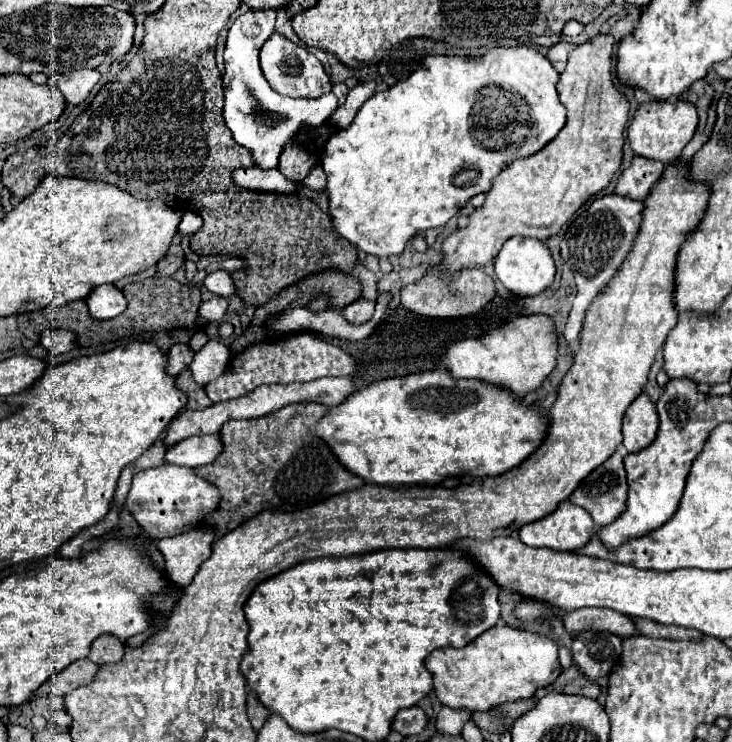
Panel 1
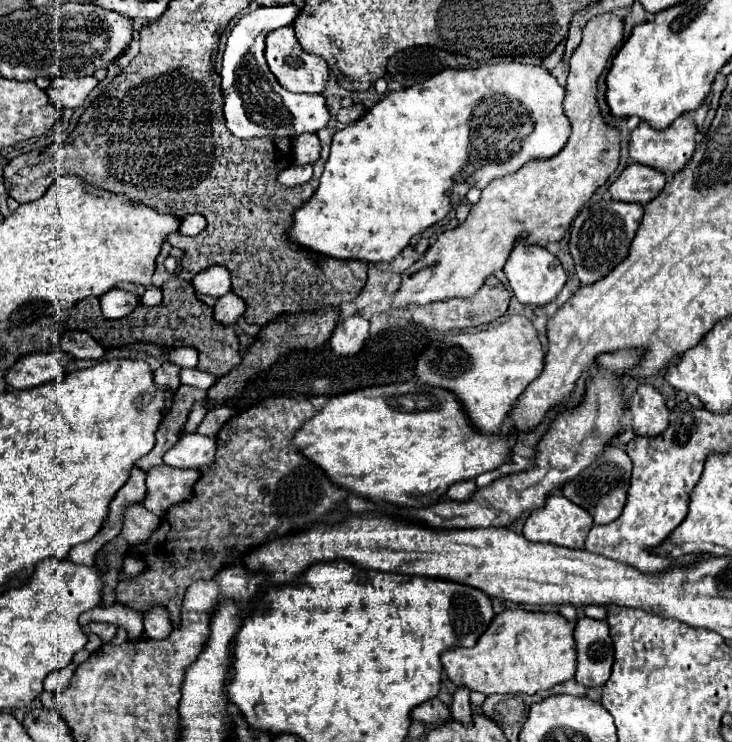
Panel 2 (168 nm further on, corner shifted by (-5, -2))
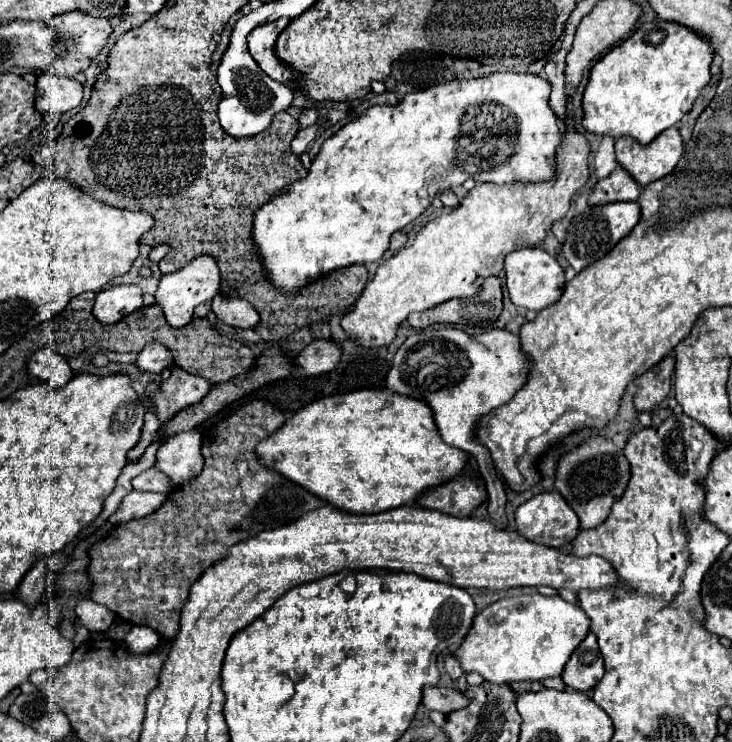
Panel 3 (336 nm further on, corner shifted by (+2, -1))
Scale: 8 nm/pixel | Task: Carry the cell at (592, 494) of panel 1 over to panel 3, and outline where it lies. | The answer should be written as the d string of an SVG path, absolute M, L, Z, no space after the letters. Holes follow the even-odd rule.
M593 437L575 451L561 457L557 465L555 489L565 497L571 509L577 513L579 527L591 529L607 519L613 503L623 495L629 477L631 477L629 461L625 459L623 449L617 447L611 439Z

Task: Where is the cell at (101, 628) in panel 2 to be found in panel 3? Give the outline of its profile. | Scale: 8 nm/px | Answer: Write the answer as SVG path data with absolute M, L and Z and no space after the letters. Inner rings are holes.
M81 599L75 605L75 613L79 617L79 621L89 629L89 631L107 631L115 619L113 611L109 611L107 607L101 607L97 603L93 603L91 599Z

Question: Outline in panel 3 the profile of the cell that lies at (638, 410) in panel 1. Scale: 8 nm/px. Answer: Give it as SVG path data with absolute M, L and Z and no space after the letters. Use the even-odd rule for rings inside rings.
M667 355L661 363L657 363L647 373L635 379L637 393L635 393L635 407L645 413L655 409L667 395L671 387L671 373L675 369L675 359Z

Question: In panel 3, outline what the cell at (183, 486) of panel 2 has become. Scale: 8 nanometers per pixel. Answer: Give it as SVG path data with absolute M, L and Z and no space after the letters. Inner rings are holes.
M149 469L141 475L137 475L133 481L133 489L135 491L169 491L169 479L165 479L165 475L157 473L157 469Z

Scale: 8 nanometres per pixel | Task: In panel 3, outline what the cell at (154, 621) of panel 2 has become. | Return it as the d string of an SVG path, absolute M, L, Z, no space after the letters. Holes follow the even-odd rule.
M131 627L129 633L125 635L123 643L127 645L129 653L133 655L141 655L141 653L149 653L157 647L159 643L159 635L151 629L151 627Z

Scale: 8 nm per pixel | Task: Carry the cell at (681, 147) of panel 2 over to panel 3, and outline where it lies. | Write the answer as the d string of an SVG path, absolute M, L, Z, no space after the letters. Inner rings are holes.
M669 127L665 135L657 135L649 147L637 147L633 139L615 141L615 157L629 171L639 187L645 187L669 175L683 155L683 139L677 127Z

